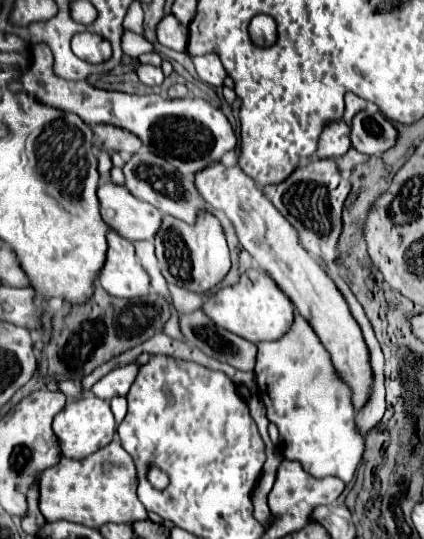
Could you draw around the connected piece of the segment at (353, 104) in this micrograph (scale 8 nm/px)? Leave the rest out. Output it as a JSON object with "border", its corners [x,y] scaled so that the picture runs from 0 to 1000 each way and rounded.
{"border":[[[816,173],[816,210],[811,210],[811,224],[821,232],[830,232],[830,217],[844,210],[844,206],[858,206],[863,202],[863,187],[840,180],[835,173]]]}

